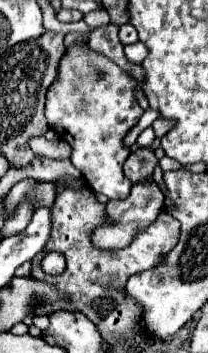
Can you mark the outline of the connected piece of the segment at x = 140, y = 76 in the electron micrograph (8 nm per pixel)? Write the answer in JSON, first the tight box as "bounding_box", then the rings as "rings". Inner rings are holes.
{"bounding_box":[88,25,144,83],"rings":[[[106,25],[106,27],[100,27],[96,31],[90,33],[88,37],[88,47],[104,57],[108,57],[110,61],[114,61],[120,69],[128,71],[132,77],[139,83],[144,80],[144,70],[142,65],[134,65],[126,59],[124,55],[124,45],[120,43],[118,39],[118,27],[116,25]]]}

